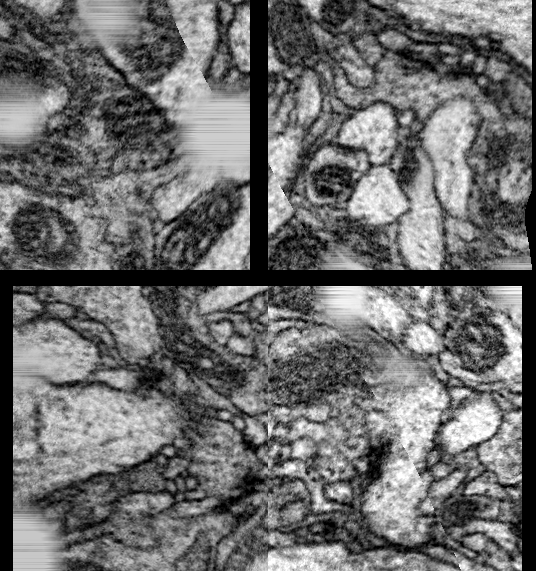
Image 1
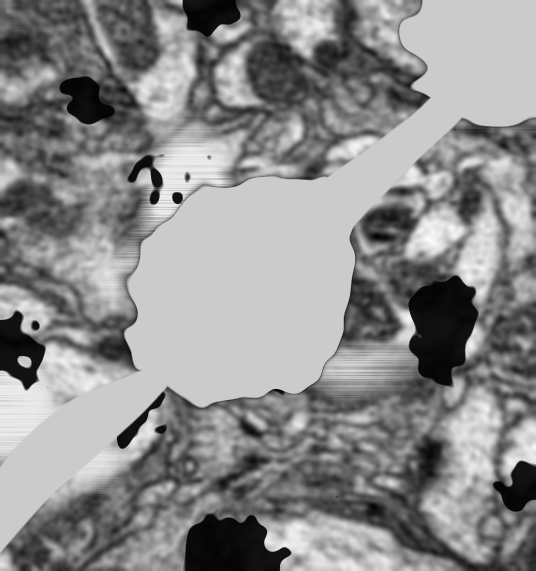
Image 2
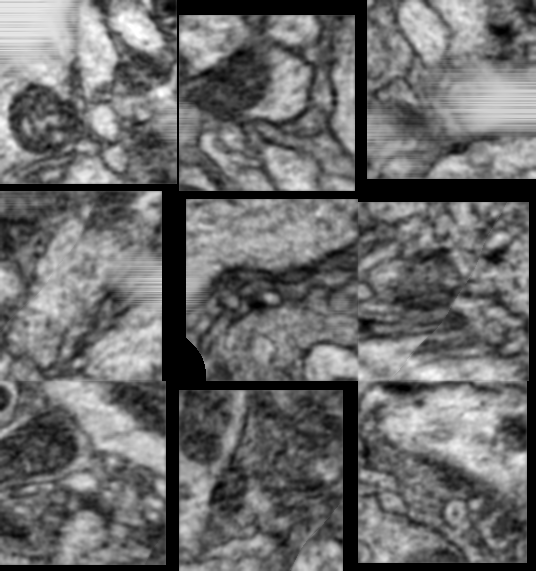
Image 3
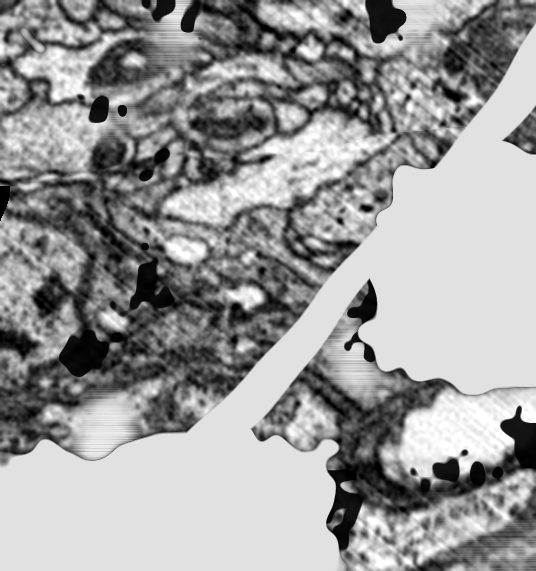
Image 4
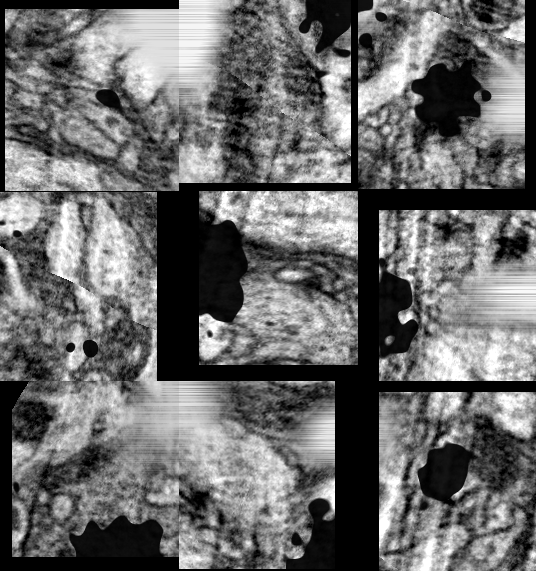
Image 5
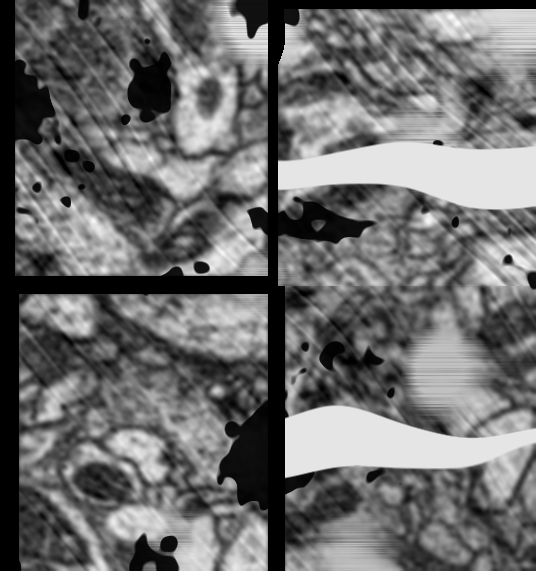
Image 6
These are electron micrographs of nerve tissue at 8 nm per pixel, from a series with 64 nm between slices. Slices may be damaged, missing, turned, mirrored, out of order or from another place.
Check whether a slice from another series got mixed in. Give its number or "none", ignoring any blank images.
4

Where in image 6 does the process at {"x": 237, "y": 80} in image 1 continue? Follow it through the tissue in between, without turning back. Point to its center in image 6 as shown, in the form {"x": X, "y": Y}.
{"x": 250, "y": 94}

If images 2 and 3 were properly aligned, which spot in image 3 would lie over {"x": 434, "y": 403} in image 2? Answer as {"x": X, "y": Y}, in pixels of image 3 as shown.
{"x": 136, "y": 165}

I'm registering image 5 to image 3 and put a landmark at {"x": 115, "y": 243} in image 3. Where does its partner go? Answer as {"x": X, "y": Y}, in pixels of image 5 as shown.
{"x": 193, "y": 444}

